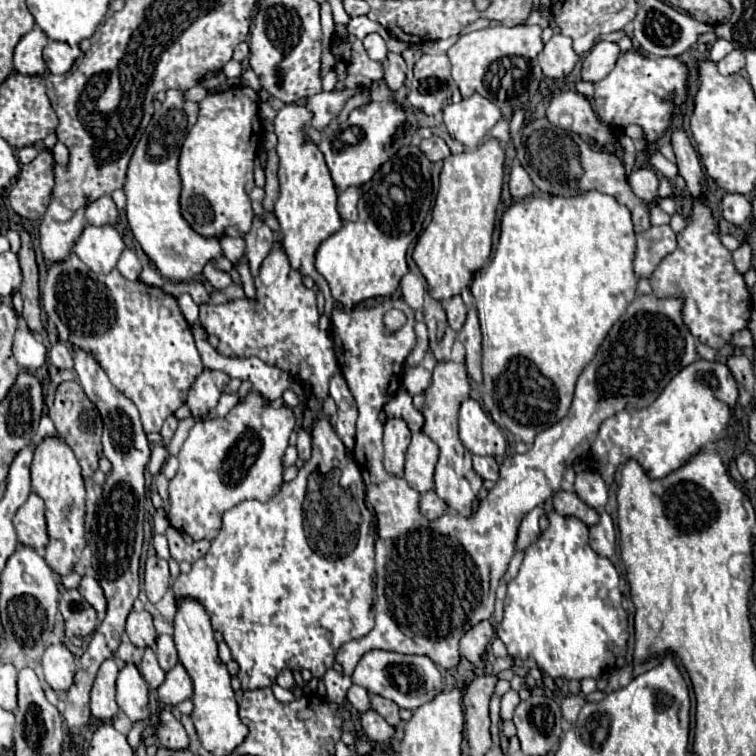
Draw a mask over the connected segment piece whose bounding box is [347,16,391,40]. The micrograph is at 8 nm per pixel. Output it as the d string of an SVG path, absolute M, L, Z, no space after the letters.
M357 16L357 18L351 18L351 22L347 24L347 30L351 32L351 34L355 34L359 40L363 40L367 34L371 34L371 32L377 32L377 34L381 34L385 40L389 40L391 36L389 36L389 32L379 24L379 22L373 22L373 20L369 20L367 16Z

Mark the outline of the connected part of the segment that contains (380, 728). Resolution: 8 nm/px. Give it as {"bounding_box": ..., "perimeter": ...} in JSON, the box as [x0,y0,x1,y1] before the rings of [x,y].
{"bounding_box":[361,710,393,744],"perimeter":[[[367,710],[365,714],[361,714],[361,728],[363,728],[365,736],[375,744],[389,742],[391,734],[393,734],[393,728],[373,710]]]}

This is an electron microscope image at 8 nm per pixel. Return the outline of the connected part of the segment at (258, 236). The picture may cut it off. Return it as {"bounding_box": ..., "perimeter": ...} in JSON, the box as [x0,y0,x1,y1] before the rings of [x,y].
{"bounding_box":[243,216,275,274],"perimeter":[[[255,216],[251,230],[243,234],[243,240],[245,240],[245,256],[249,260],[251,274],[257,274],[257,266],[261,266],[265,254],[269,254],[269,246],[273,246],[275,234],[261,218]]]}

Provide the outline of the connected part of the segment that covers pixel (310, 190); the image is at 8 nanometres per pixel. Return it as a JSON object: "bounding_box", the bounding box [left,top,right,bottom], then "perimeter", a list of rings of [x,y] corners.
{"bounding_box":[273,104,341,314],"perimeter":[[[285,104],[273,124],[275,134],[279,138],[277,142],[277,154],[279,154],[279,198],[275,202],[275,216],[281,226],[283,234],[283,248],[289,256],[291,268],[299,270],[303,276],[311,276],[319,290],[325,296],[325,314],[331,314],[331,308],[335,306],[335,300],[329,292],[327,280],[315,270],[315,252],[319,244],[335,234],[341,228],[341,218],[337,212],[337,190],[333,186],[333,180],[329,178],[329,170],[325,166],[325,160],[321,158],[321,152],[315,144],[307,144],[307,128],[311,122],[309,110],[301,104]]]}

